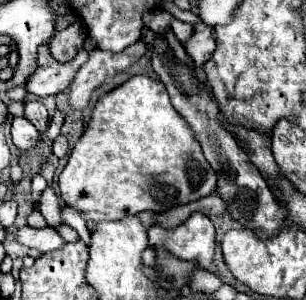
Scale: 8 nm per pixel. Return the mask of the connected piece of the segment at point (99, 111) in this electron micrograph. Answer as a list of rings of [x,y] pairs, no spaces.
[[[134,75],[110,93],[98,97],[92,117],[74,145],[66,167],[58,177],[60,197],[66,207],[78,211],[88,221],[118,221],[140,211],[166,211],[206,197],[216,187],[216,173],[204,159],[200,143],[194,139],[190,125],[172,107],[166,87],[152,77]]]

